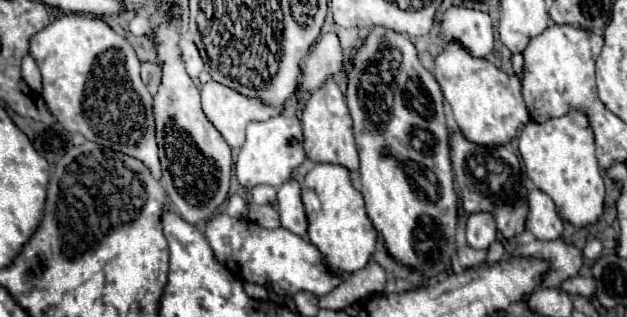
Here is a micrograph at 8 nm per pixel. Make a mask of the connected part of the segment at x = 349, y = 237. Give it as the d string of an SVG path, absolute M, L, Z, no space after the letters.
M316 163L302 181L302 201L308 217L308 239L314 243L330 269L338 275L362 269L374 253L378 233L366 215L362 193L352 185L350 173L342 165Z

